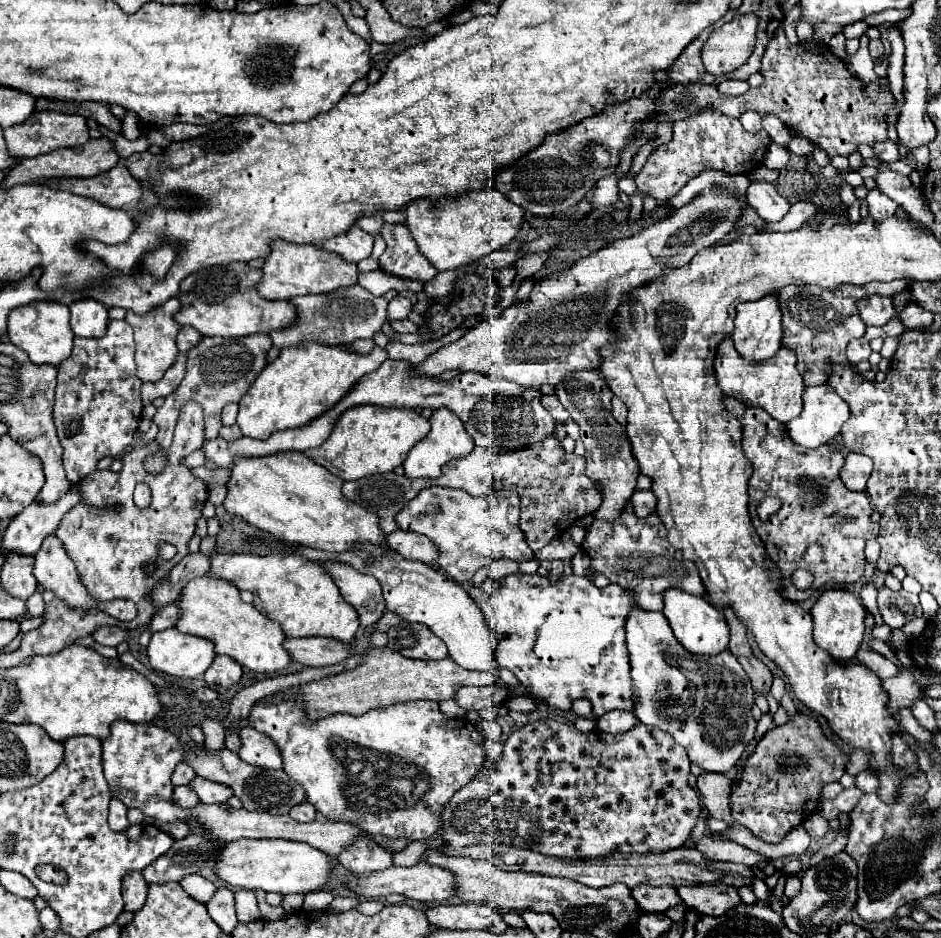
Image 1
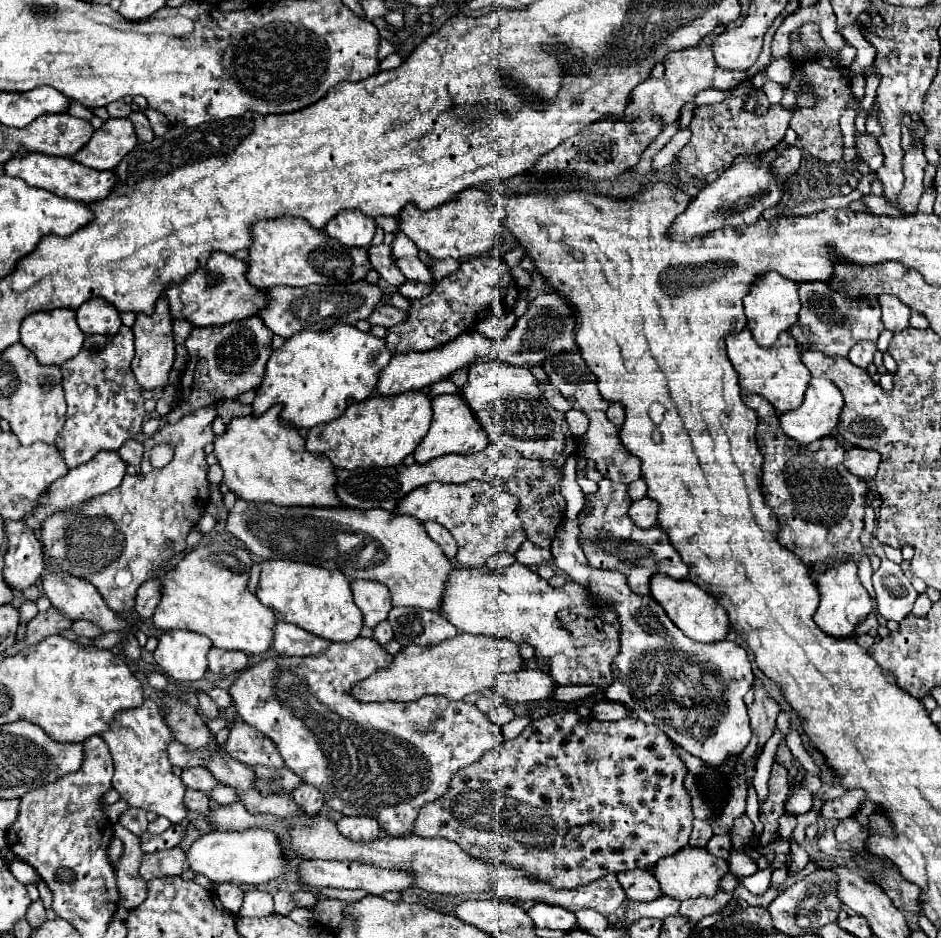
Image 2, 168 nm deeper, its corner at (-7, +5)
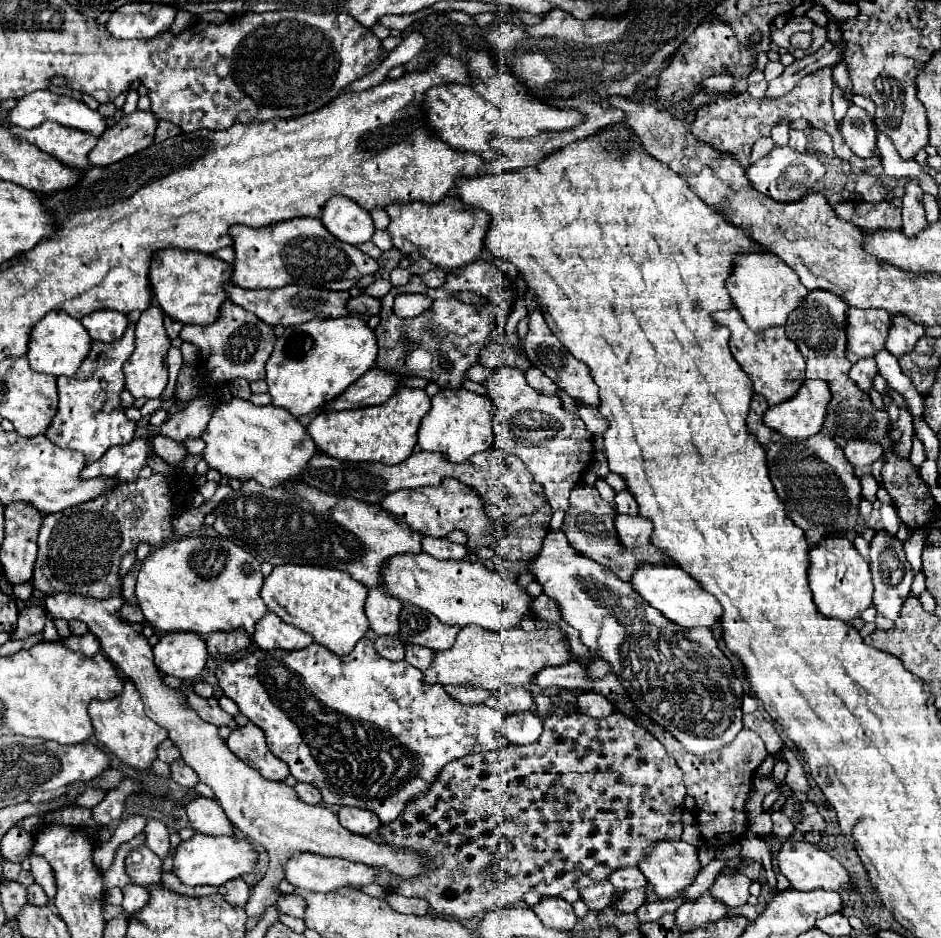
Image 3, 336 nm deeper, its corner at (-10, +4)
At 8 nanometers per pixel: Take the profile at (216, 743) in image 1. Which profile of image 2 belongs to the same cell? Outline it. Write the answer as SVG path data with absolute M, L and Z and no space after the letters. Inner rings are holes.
M199 692L199 694L197 694L197 700L199 700L199 708L203 710L203 714L205 714L207 718L217 718L217 716L219 716L217 704L215 704L205 692Z

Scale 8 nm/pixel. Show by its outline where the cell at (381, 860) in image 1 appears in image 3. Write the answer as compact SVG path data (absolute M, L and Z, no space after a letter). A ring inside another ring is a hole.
M340 807L338 819L344 829L348 829L350 833L358 833L358 835L370 835L382 825L380 819L372 815L372 811L364 811L356 807Z

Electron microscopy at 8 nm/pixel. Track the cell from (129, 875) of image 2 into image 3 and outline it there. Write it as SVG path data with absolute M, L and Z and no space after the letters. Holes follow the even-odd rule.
M126 885L126 887L122 887L122 893L124 893L124 901L122 901L122 907L124 907L124 911L128 913L128 915L132 915L132 913L136 913L138 909L142 909L144 905L146 905L146 901L148 901L148 891L144 889L144 887L140 887L140 885Z

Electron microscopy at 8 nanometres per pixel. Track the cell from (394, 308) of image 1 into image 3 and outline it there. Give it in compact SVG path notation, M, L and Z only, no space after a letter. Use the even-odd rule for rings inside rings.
M432 269L428 273L422 275L422 283L428 287L428 289L434 289L434 287L440 287L444 285L444 279L446 279L446 273L442 269Z

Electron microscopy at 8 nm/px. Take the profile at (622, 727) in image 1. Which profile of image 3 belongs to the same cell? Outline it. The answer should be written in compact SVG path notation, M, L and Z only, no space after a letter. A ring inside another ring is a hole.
M592 691L582 693L578 697L578 709L584 711L586 715L590 715L590 717L596 717L596 719L604 719L604 717L614 713L610 699L600 695L600 693L592 693Z

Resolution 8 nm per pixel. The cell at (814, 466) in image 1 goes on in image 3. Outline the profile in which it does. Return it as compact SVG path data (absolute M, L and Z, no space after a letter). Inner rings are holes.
M754 393L750 415L746 421L750 431L756 433L758 441L766 451L770 479L774 483L778 497L784 503L788 519L792 519L792 523L806 533L810 545L818 545L826 537L856 531L862 487L860 479L854 475L854 467L844 457L842 447L826 433L818 433L812 439L804 441L788 439L764 425L762 417L766 409L768 409L766 399Z

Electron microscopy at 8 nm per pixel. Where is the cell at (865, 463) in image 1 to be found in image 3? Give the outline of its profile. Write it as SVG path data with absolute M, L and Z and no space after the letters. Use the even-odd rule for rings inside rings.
M848 441L844 447L846 459L858 469L872 467L882 457L882 453L882 447L872 441Z

